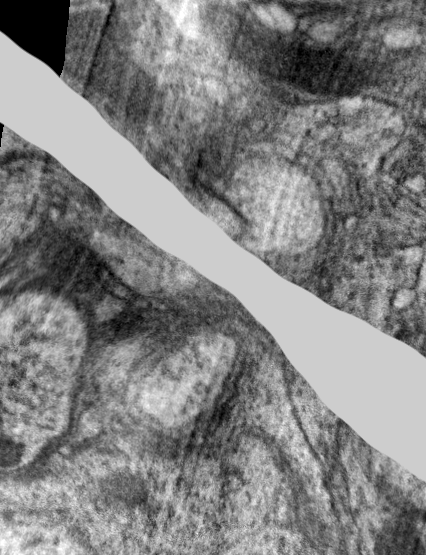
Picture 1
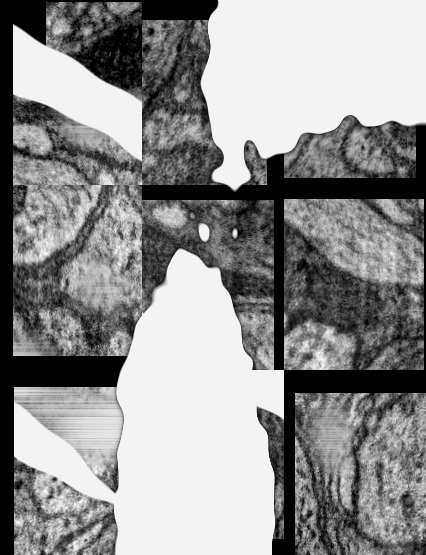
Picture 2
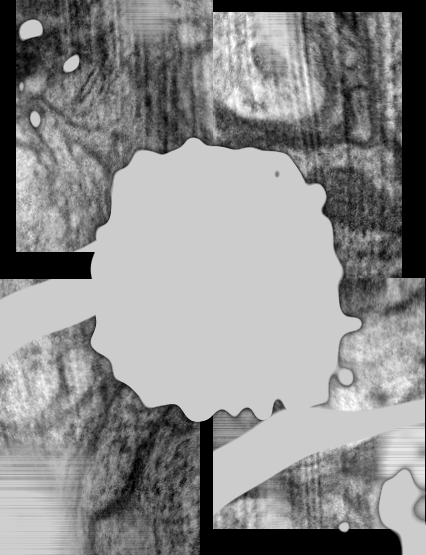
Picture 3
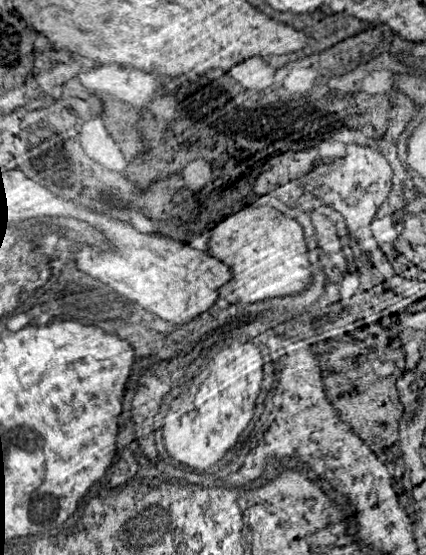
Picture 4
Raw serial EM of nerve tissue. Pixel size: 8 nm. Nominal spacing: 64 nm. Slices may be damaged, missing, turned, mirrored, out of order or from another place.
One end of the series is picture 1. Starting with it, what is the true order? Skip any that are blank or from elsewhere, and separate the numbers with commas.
1, 4, 3, 2

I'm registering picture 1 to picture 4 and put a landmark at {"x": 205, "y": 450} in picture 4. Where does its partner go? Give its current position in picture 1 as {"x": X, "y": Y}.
{"x": 180, "y": 418}

